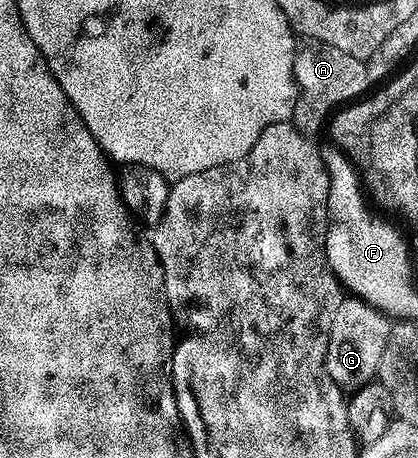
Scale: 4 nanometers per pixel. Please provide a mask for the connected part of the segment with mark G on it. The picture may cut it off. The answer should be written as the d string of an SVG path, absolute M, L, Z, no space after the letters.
M342 296L339 311L335 311L335 319L331 323L331 335L327 345L325 370L329 378L342 391L356 391L370 384L377 377L390 332L390 318L375 306L362 301L359 296Z

